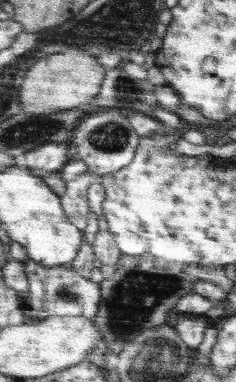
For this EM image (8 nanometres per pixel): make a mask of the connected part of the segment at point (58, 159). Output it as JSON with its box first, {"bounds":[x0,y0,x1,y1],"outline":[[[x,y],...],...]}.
{"bounds":[26,142,67,176],"outline":[[[44,142],[26,152],[27,168],[34,176],[49,176],[52,172],[60,172],[67,163],[67,144],[60,142]]]}

